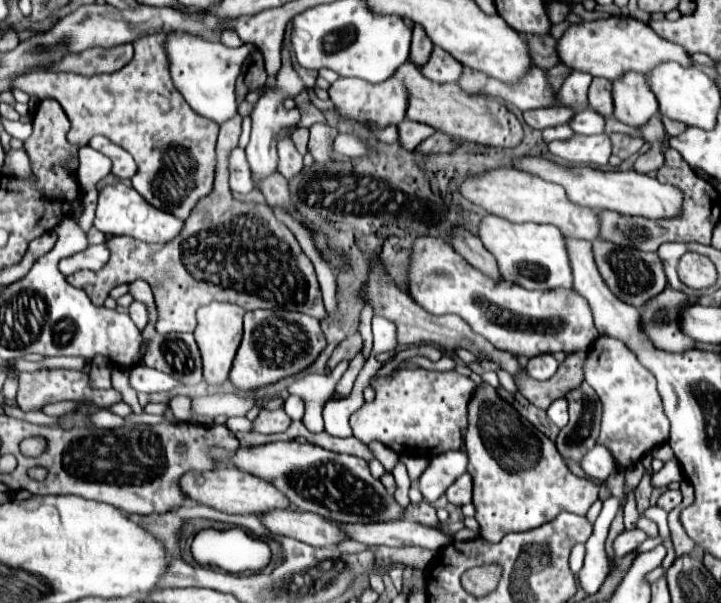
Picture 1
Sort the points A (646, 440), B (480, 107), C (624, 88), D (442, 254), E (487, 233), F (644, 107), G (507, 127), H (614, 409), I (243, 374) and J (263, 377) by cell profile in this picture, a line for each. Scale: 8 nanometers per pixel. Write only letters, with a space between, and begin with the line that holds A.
A H
B G
C F
D
E
I J

